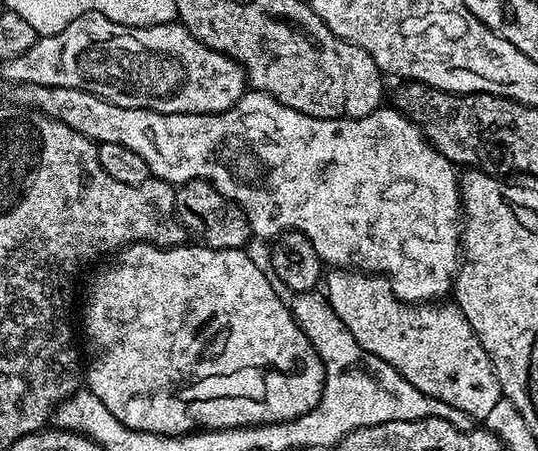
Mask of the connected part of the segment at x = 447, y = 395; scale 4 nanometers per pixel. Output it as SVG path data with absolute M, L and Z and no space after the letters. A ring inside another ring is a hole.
M341 268L331 269L329 273L324 278L328 304L344 328L352 332L360 348L392 364L420 392L452 404L452 408L470 418L486 419L488 412L503 398L502 389L488 352L484 352L476 332L457 305L402 302L381 274Z

